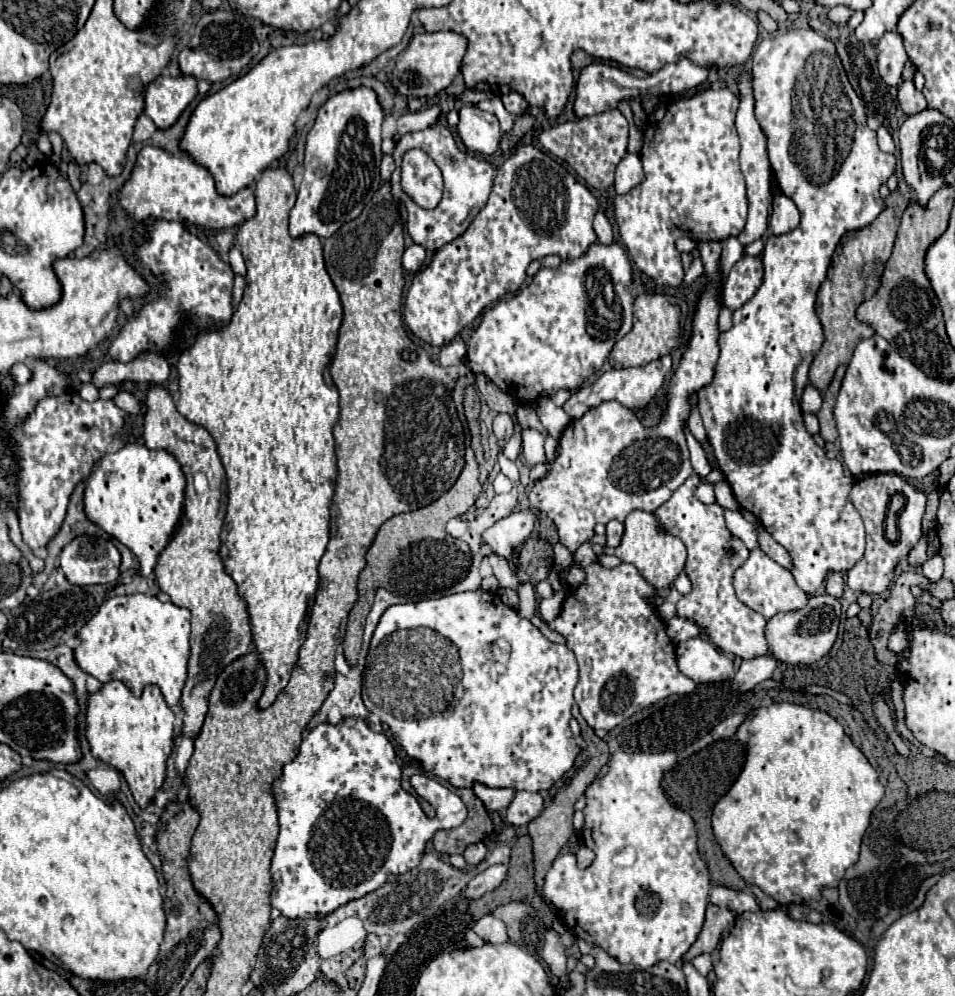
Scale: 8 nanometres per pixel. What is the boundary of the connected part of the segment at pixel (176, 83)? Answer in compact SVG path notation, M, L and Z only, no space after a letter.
M190 74L184 76L158 76L146 88L144 114L154 120L160 130L170 128L182 110L198 94L198 80Z

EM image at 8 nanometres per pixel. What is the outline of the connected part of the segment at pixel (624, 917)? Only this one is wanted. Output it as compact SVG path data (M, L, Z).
M614 752L610 772L586 790L586 824L582 838L586 838L586 846L594 850L594 862L576 874L560 874L560 870L550 868L544 882L544 896L562 910L564 922L578 938L600 946L622 964L636 964L640 968L650 968L660 960L676 964L702 930L708 904L710 876L696 848L694 820L674 808L660 788L664 772L670 770L676 760L676 752Z

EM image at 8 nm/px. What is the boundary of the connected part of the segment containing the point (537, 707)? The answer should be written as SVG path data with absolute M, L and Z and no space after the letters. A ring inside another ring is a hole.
M462 592L452 594L436 600L422 600L416 604L396 604L390 606L374 632L370 652L366 656L366 672L362 684L362 700L366 708L376 714L382 724L388 726L394 740L406 750L406 754L422 764L426 772L436 774L438 778L450 782L454 788L472 788L476 782L490 786L490 788L514 788L514 790L528 790L540 792L550 790L556 780L560 780L574 764L576 754L580 752L572 732L570 732L570 718L572 718L572 704L574 704L574 688L578 682L578 664L574 652L566 644L550 642L530 620L520 618L514 608L502 604L496 594L490 592Z

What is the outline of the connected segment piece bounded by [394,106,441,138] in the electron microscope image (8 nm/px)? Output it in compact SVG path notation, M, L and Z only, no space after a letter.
M438 106L420 110L420 112L406 112L404 116L398 118L398 130L396 130L394 138L402 138L402 134L408 134L412 130L424 130L424 128L436 124L440 115L441 108Z

